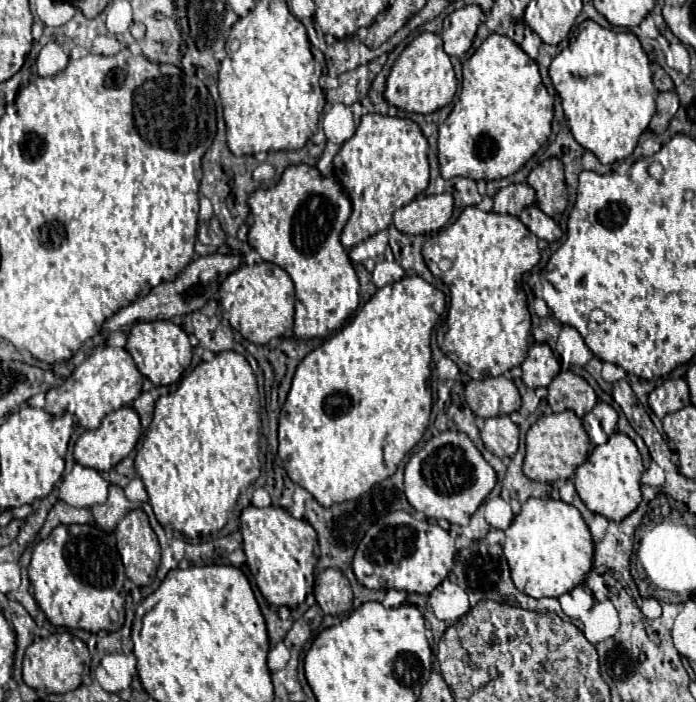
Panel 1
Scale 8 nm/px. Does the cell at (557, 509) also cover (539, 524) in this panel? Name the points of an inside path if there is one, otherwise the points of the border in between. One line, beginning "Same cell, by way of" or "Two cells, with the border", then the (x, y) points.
Same cell, by way of (549, 520)

